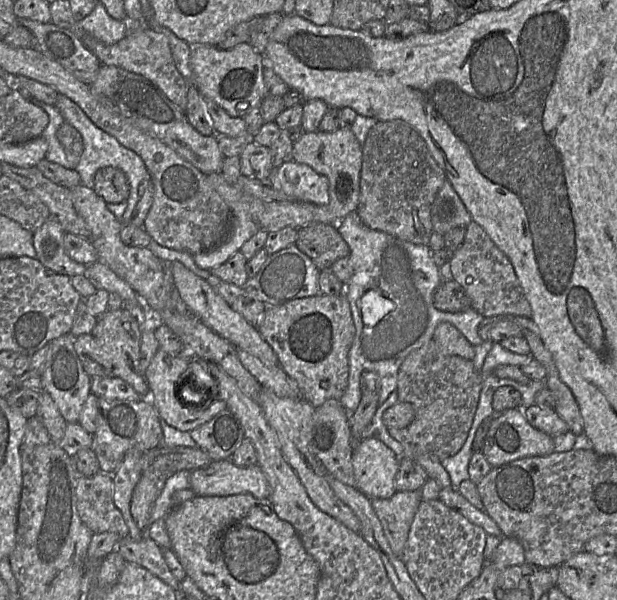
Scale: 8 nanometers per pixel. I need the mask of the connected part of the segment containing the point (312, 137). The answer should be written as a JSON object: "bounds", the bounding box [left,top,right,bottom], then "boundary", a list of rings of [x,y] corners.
{"bounds":[292,127,362,218],"boundary":[[[340,127],[334,132],[301,132],[292,148],[293,160],[324,175],[329,183],[329,205],[335,206],[341,218],[356,212],[360,196],[362,149],[351,128]]]}

